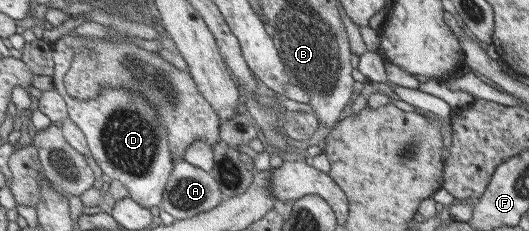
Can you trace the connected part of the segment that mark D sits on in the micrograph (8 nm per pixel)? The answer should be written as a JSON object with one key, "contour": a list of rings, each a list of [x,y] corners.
{"contour":[[[66,33],[54,42],[53,58],[55,61],[55,73],[53,84],[59,93],[66,100],[68,110],[70,110],[70,119],[72,119],[84,132],[88,146],[92,150],[93,161],[98,173],[104,173],[111,179],[118,180],[130,194],[130,197],[138,204],[142,204],[144,208],[152,208],[152,206],[160,206],[163,202],[165,186],[168,185],[168,179],[174,171],[174,162],[172,158],[171,141],[168,140],[168,128],[165,120],[162,119],[162,113],[158,112],[158,108],[152,104],[150,98],[146,98],[144,94],[136,92],[136,90],[128,90],[128,88],[104,88],[100,96],[90,100],[80,100],[74,98],[68,90],[64,79],[68,69],[72,67],[72,62],[76,52],[82,52],[82,49],[87,46],[88,37],[77,34]]]}

